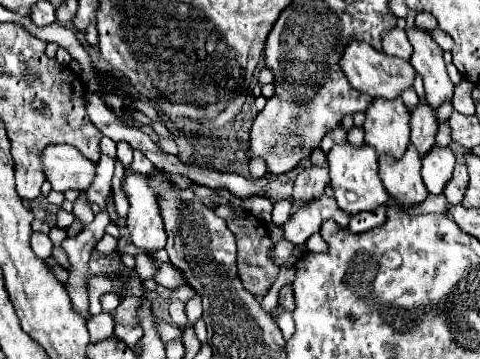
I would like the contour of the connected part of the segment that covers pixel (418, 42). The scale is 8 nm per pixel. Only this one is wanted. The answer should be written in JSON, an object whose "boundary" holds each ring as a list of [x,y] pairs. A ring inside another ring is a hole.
{"boundary":[[[410,27],[406,29],[408,41],[414,47],[412,53],[412,67],[422,75],[424,79],[424,87],[426,87],[426,101],[438,109],[444,101],[452,99],[452,81],[446,73],[446,65],[444,65],[444,51],[440,49],[440,45],[432,39],[432,35],[424,29],[418,27]]]}

